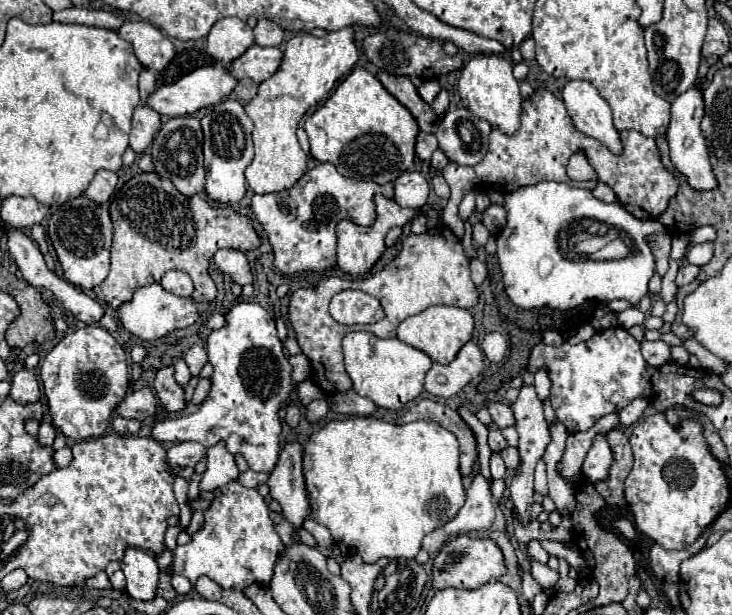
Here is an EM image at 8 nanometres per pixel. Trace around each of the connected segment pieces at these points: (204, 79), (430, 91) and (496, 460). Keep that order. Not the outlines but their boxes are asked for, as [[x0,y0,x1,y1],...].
[[147,66,237,118],[417,80,439,104],[491,454,507,480]]

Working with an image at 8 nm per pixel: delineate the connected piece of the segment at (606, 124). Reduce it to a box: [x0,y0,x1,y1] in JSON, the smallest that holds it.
[563,80,621,152]

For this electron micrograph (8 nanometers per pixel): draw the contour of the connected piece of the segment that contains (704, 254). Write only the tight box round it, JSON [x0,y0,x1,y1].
[689,242,713,266]

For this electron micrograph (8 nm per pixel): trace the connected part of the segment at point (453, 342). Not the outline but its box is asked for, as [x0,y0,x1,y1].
[397,306,473,364]

